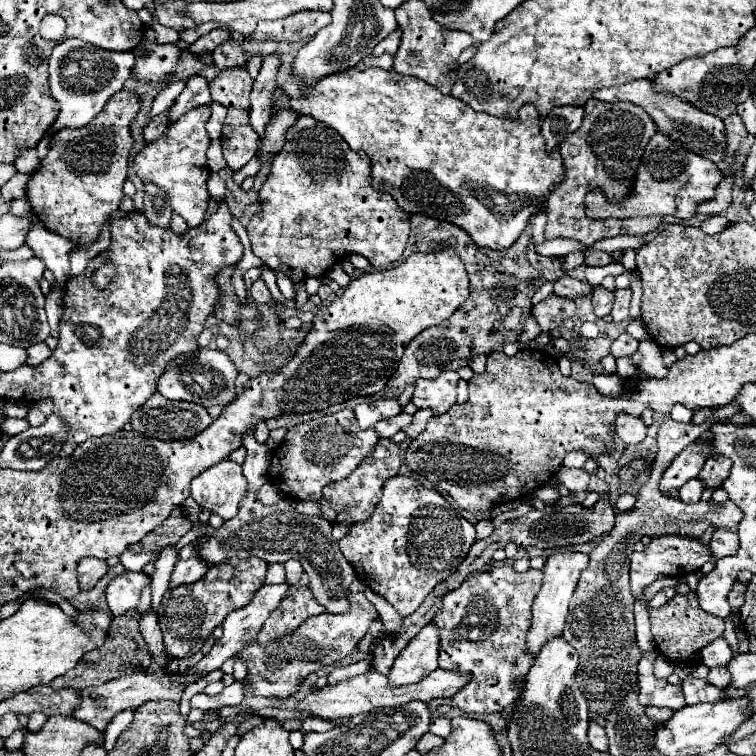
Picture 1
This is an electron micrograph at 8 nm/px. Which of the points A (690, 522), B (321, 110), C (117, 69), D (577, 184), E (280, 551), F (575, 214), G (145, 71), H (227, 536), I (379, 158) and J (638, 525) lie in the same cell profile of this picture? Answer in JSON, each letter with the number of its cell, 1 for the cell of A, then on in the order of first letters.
{"A":1,"B":2,"C":3,"D":4,"E":5,"F":4,"G":6,"H":5,"I":2,"J":1}

